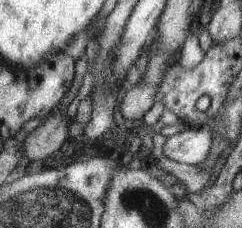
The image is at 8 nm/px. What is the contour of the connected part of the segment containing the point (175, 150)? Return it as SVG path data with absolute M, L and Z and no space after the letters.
M205 123L198 127L188 127L167 137L162 154L176 163L199 167L207 158L209 146L210 126Z

